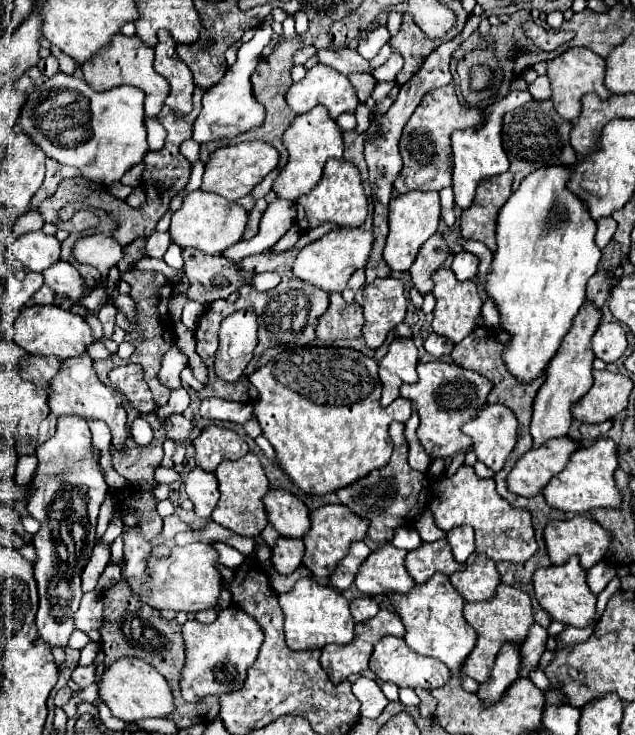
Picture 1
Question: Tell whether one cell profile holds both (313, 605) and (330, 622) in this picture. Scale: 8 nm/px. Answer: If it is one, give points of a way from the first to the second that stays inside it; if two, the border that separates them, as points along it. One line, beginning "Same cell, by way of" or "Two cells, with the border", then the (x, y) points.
Same cell, by way of (318, 618)

